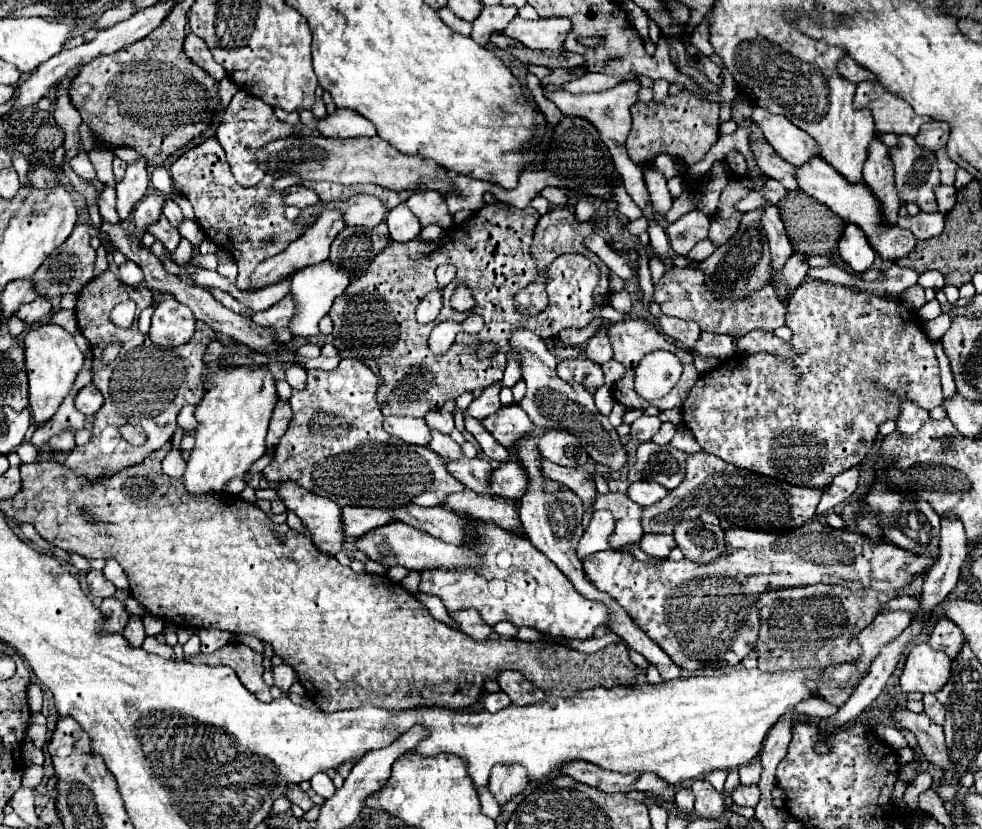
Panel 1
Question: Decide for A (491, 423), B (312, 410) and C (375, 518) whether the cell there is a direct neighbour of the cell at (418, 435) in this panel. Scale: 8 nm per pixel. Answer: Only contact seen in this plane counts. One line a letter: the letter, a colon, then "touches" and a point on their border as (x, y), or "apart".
A: apart
B: touches (399, 438)
C: apart

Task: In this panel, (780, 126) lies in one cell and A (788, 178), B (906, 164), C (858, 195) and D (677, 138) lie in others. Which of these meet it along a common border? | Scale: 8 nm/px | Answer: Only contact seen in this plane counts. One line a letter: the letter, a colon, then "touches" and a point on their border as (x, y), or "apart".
A: touches (779, 155)
B: apart
C: touches (808, 161)
D: apart

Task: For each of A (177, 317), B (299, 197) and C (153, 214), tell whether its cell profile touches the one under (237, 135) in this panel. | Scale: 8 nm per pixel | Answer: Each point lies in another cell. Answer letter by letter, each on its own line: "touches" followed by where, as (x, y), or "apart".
A: apart
B: apart
C: apart

